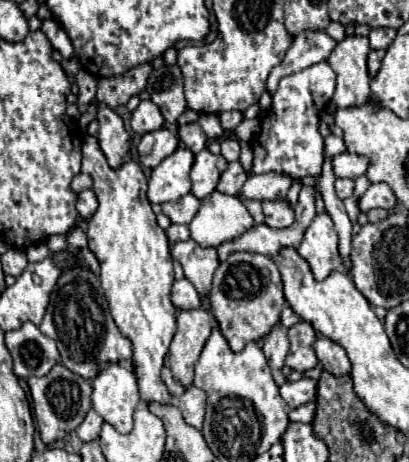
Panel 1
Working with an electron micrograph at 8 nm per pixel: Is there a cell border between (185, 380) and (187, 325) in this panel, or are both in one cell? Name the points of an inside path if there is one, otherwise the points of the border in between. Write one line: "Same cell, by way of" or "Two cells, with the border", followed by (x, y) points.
Same cell, by way of (178, 342)

